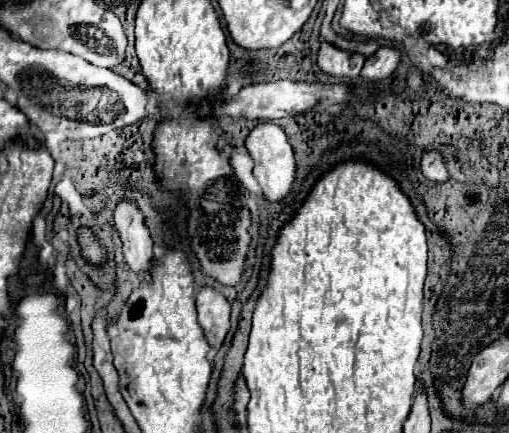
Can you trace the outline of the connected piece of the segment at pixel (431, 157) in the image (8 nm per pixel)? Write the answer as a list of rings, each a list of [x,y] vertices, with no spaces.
[[[426,151],[422,157],[422,173],[426,179],[434,179],[434,181],[446,181],[448,179],[448,171],[446,171],[446,163],[440,155],[440,151]]]

